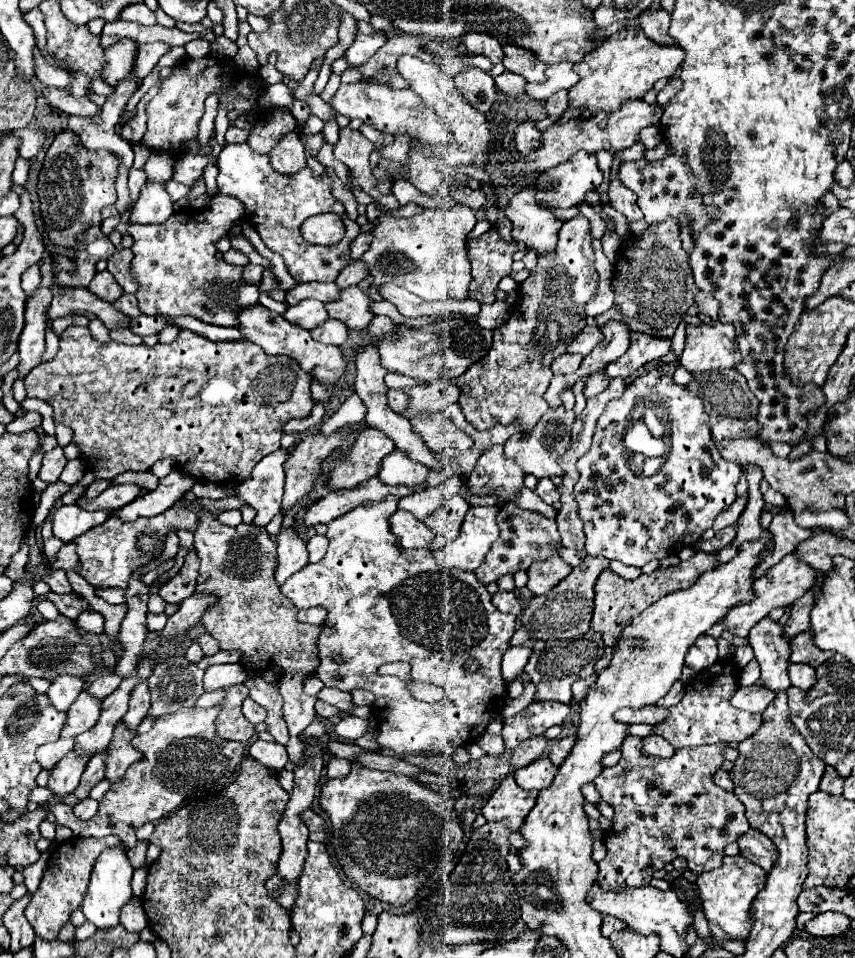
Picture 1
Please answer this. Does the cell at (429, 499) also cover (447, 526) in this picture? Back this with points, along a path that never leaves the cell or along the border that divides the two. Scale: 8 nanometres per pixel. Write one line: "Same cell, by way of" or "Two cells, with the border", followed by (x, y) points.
Two cells, with the border (425, 522), (427, 517), (431, 516), (431, 513), (434, 513), (441, 505), (444, 505), (452, 496), (462, 493)

